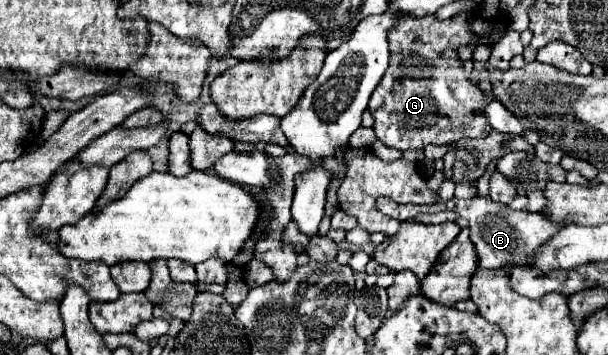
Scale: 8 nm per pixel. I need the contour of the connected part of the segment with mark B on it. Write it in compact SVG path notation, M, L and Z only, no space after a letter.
M453 197L445 203L445 207L469 221L471 241L475 245L481 269L499 269L505 265L523 267L527 265L527 261L531 261L531 253L535 253L535 249L541 249L561 229L561 225L547 221L543 213L511 211L507 205L495 203L487 197L473 197L473 199Z

